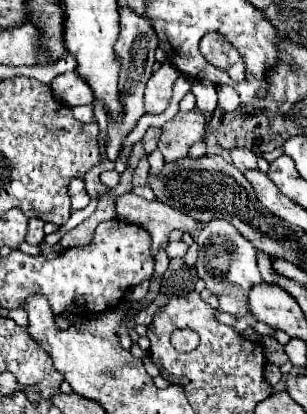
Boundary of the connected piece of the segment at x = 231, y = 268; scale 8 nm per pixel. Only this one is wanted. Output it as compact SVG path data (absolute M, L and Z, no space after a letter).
M212 219L206 223L198 235L198 261L196 261L196 271L198 277L206 283L206 289L210 289L218 301L220 301L220 311L230 313L234 317L244 317L250 307L248 307L248 293L254 285L260 285L264 279L258 271L256 265L256 249L248 239L242 239L234 227L222 219Z

